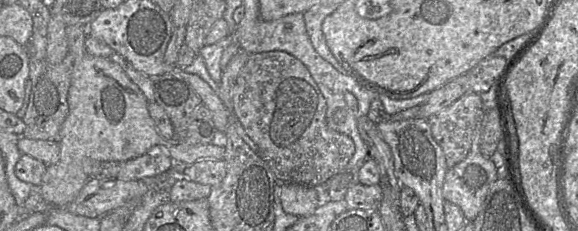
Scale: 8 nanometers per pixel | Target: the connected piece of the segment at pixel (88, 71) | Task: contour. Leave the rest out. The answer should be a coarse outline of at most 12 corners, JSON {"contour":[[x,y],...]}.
{"contour":[[66,26],[74,70],[58,162],[39,193],[64,209],[101,162],[153,146],[179,165],[224,147],[165,140],[123,69]]}

